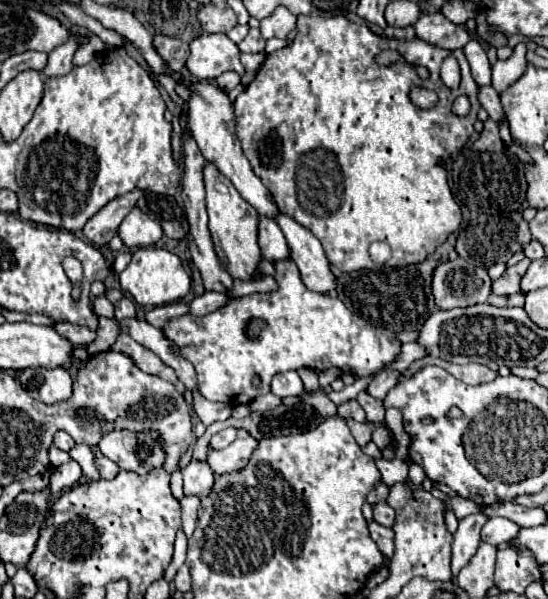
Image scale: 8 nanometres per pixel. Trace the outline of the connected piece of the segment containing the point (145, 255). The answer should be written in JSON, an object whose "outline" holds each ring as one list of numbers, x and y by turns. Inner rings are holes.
{"outline":[[145,247,137,249,133,253,133,259,125,267,125,271,119,275,119,281,121,281,121,289,125,293,131,293,135,303,153,305,153,307,183,299,191,287,191,277,183,269,177,255,173,255,165,249,145,249]]}

